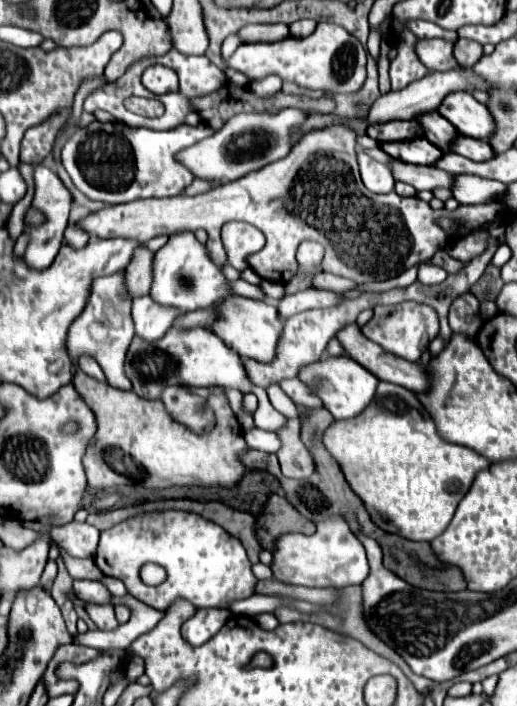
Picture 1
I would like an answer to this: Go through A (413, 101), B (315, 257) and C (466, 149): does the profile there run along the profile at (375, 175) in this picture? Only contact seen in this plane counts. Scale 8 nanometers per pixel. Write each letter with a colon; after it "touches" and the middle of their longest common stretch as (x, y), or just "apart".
A: apart
B: apart
C: apart

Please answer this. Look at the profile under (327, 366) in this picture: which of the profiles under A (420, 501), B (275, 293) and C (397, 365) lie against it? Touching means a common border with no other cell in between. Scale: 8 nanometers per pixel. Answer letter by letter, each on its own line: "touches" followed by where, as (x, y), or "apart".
A: touches (363, 410)
B: apart
C: touches (364, 368)

